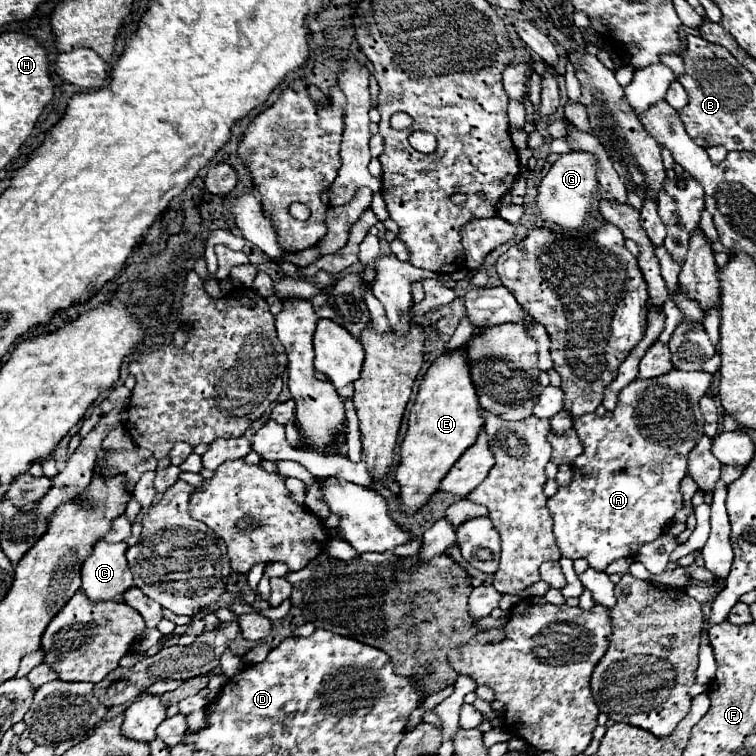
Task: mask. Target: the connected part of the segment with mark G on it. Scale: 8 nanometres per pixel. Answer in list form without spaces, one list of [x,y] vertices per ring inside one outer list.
[[[563,153],[553,163],[549,173],[543,177],[539,195],[537,195],[537,213],[539,217],[551,225],[555,231],[571,231],[581,233],[585,217],[589,215],[593,193],[597,191],[595,177],[595,157],[589,153]]]

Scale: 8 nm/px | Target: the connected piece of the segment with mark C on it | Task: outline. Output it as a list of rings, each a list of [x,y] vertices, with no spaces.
[[[105,539],[95,543],[95,549],[83,561],[83,567],[81,567],[81,581],[83,581],[81,591],[89,599],[93,599],[93,601],[115,599],[121,593],[125,593],[129,587],[133,587],[133,575],[129,571],[127,561],[125,561],[125,551],[127,551],[125,543],[107,543]]]

